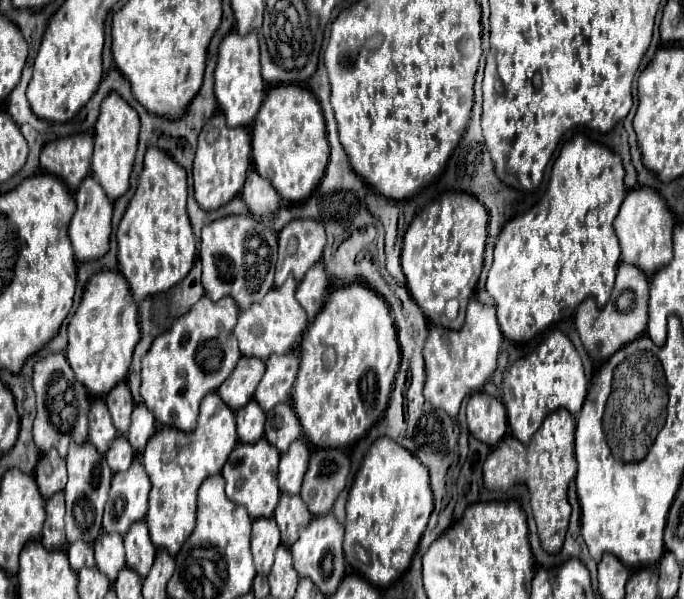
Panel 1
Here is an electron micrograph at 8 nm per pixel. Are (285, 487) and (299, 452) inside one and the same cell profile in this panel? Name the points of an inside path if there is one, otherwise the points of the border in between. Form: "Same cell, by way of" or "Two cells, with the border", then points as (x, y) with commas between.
Same cell, by way of (293, 481)

